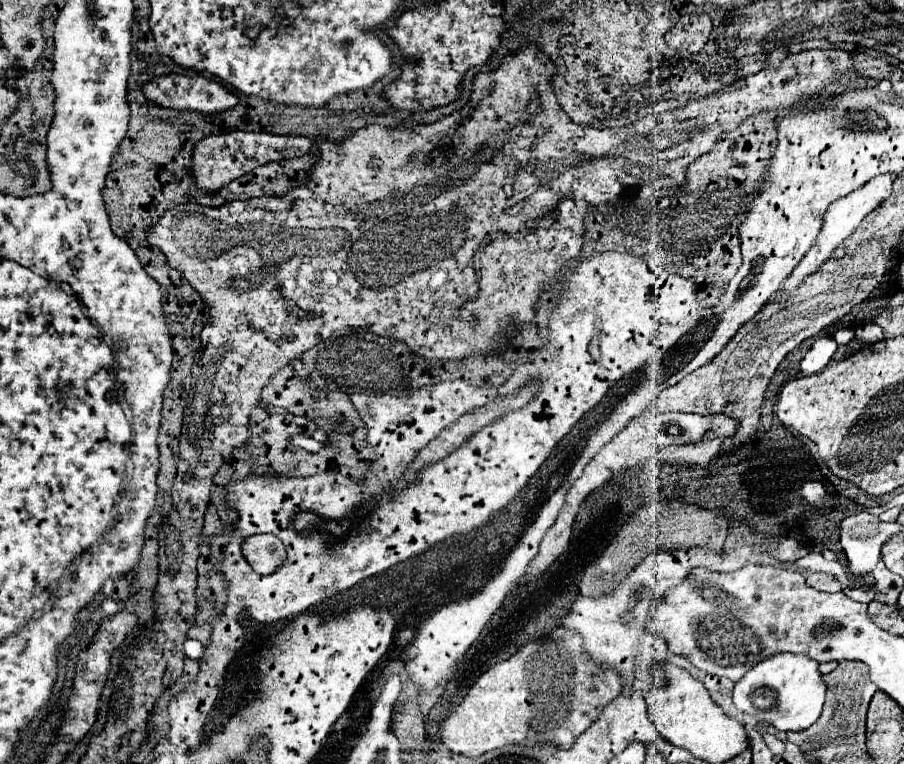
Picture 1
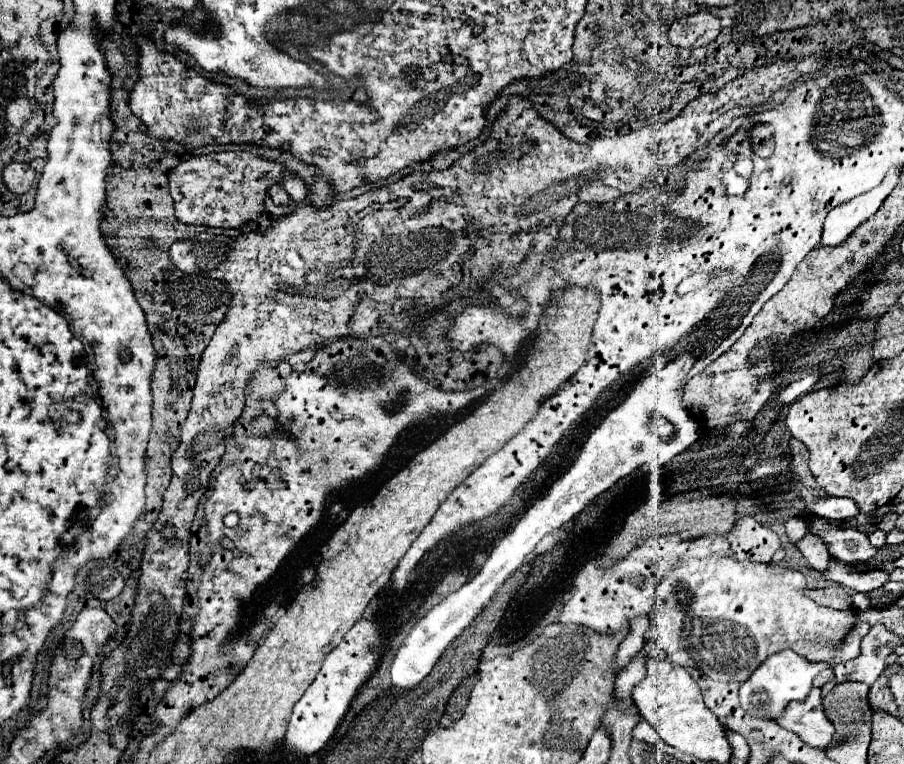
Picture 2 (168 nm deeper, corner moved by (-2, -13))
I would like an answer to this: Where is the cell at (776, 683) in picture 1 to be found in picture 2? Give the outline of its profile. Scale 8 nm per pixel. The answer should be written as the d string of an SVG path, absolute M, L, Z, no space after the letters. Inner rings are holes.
M784 649L776 655L770 655L752 675L748 681L744 681L740 685L740 705L744 707L744 711L748 711L748 715L756 717L756 719L780 719L784 715L784 709L788 707L788 703L792 701L804 701L808 697L808 691L812 689L812 681L814 677L824 669L824 667L832 667L828 663L812 663L800 655L796 655L790 649Z

